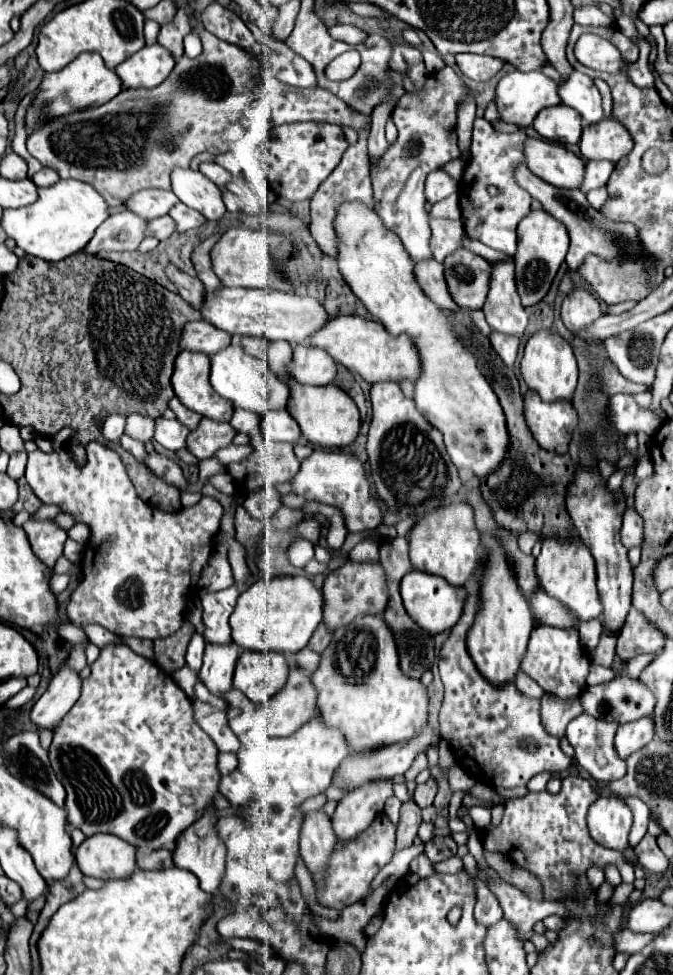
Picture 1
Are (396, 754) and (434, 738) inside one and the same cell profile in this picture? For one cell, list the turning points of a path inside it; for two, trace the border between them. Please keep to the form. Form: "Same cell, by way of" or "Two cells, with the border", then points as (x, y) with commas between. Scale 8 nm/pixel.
Same cell, by way of (408, 751)

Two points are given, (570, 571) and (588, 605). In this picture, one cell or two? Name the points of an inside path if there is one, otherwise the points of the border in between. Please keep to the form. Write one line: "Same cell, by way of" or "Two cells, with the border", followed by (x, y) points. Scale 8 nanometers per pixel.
Same cell, by way of (587, 610)

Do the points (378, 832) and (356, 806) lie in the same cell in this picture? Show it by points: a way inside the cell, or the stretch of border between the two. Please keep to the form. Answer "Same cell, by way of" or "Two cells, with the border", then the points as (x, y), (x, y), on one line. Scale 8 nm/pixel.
Two cells, with the border (338, 845), (344, 847), (351, 841), (357, 840), (373, 824), (375, 817), (377, 817), (379, 813), (383, 812)

